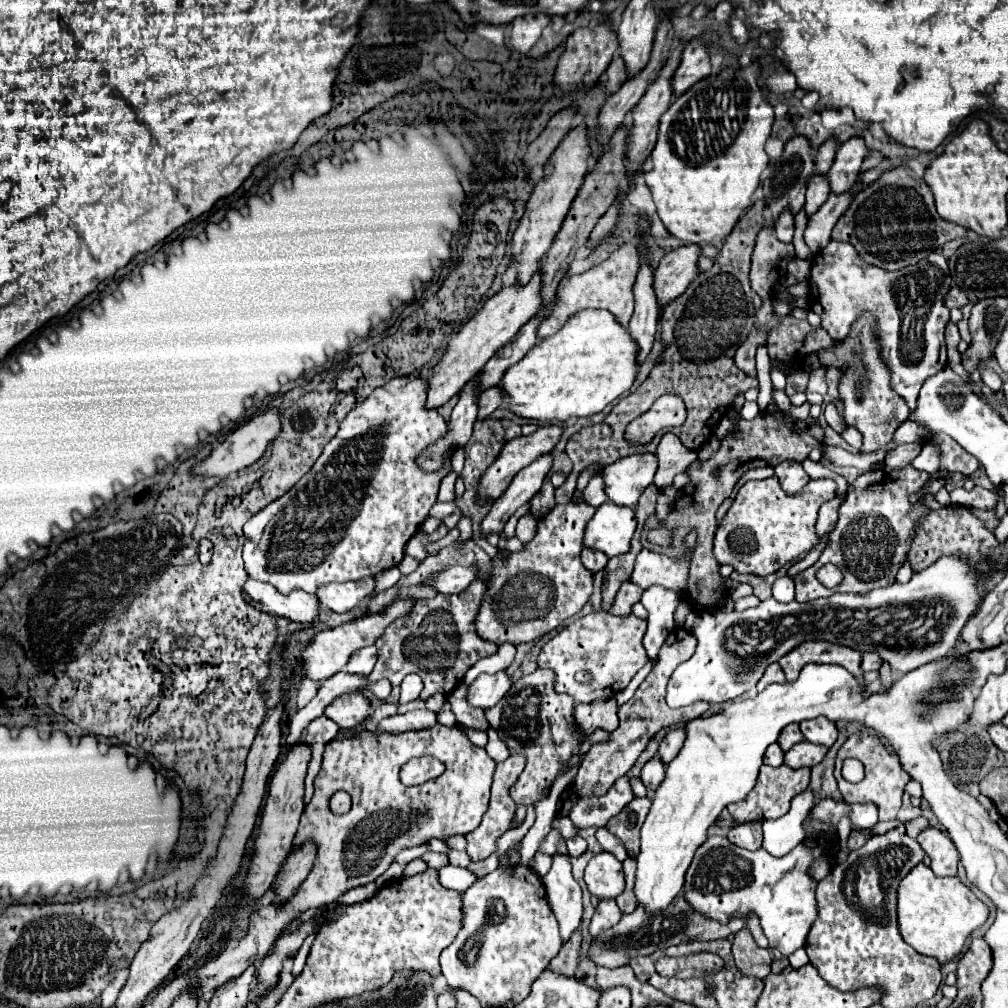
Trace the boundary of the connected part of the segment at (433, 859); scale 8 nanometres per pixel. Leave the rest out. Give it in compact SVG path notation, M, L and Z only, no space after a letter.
M428 850L422 858L428 862L428 866L438 868L438 870L448 864L448 856L446 856L446 854L436 854L436 852L430 852L430 850Z

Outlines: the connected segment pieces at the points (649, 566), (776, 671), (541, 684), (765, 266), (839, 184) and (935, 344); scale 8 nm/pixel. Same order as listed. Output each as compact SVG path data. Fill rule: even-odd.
M690 532L684 544L686 558L682 560L674 560L666 554L658 554L652 550L642 550L636 558L636 566L630 580L642 588L660 584L680 594L688 588L688 552L692 552L692 548L696 546L696 532Z
M774 662L774 664L770 664L766 670L764 670L764 676L758 680L757 683L757 691L760 693L768 684L772 684L772 682L784 682L786 678L784 678L784 672L782 672L782 668L780 668L780 664L778 662Z
M536 670L534 674L522 676L518 682L514 682L500 704L484 710L486 720L492 728L496 728L508 750L520 752L526 758L526 768L510 792L516 804L530 806L538 800L548 798L552 782L570 768L570 758L580 750L584 738L574 720L576 702L572 700L572 696L556 692L554 680L556 676L552 670Z
M764 226L756 238L756 248L752 254L750 282L754 292L762 298L762 308L756 312L756 322L772 330L780 324L782 316L774 312L774 286L786 276L786 266L796 258L794 244L784 244L776 238L774 228Z
M852 136L850 140L838 146L834 166L828 170L832 192L840 194L852 188L852 184L858 180L858 172L866 156L868 156L868 146L862 136Z
M828 242L826 248L816 252L812 260L812 274L810 274L810 308L822 318L822 328L834 338L842 340L848 336L852 322L864 312L870 310L876 316L876 330L878 338L882 340L882 358L892 372L892 388L908 402L910 410L916 406L918 390L928 376L934 376L946 366L946 352L942 352L944 344L944 326L950 320L950 310L944 308L944 296L948 294L952 284L946 258L940 250L932 250L924 260L914 266L906 266L894 272L882 270L878 266L866 264L856 248L848 242Z

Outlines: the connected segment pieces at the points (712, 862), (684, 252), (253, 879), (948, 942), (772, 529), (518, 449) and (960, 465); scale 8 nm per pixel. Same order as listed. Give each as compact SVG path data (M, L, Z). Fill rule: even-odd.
M710 836L696 850L682 894L694 912L720 924L728 924L734 918L748 920L750 916L758 916L770 948L790 956L806 944L816 920L816 880L810 874L810 866L822 856L826 856L826 848L820 844L810 848L806 842L800 842L786 856L772 858L764 848L754 852L742 850L724 836Z
M690 244L690 246L680 246L672 252L668 252L656 272L654 272L654 290L658 296L660 306L666 306L674 298L678 298L688 284L700 274L698 272L698 260L702 256L702 246Z
M298 742L292 748L288 748L286 758L276 766L276 772L270 780L264 814L262 814L260 834L254 844L254 858L252 858L248 878L246 878L246 892L250 898L260 898L264 896L266 890L270 890L274 876L278 874L286 854L292 848L292 840L294 840L294 834L298 830L298 822L304 810L304 778L306 778L310 760L312 760L312 748L306 742Z
M922 862L898 886L898 924L902 938L924 956L936 958L940 964L960 954L966 938L988 920L988 906L960 882L958 876L938 878Z
M776 476L766 480L746 482L730 506L726 518L714 536L714 556L720 564L730 564L734 570L744 574L768 576L778 572L782 566L808 552L818 544L814 532L818 508L836 496L834 480L810 480L810 484L796 496L786 494L780 488Z
M550 424L550 426L540 426L530 436L520 436L506 442L496 462L480 478L480 488L478 488L480 498L482 500L486 496L498 498L508 488L516 472L532 464L536 456L544 456L544 452L550 452L560 442L562 432L564 430L560 426Z
M934 434L932 440L940 442L940 450L942 450L940 468L946 468L950 472L960 472L964 476L970 476L978 468L978 460L972 454L968 454L964 448L960 448L950 436Z

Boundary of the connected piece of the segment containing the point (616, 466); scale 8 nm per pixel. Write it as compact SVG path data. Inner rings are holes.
M652 452L630 454L626 458L616 460L602 472L608 500L620 506L636 508L644 488L652 484L656 468L658 468L658 456Z

